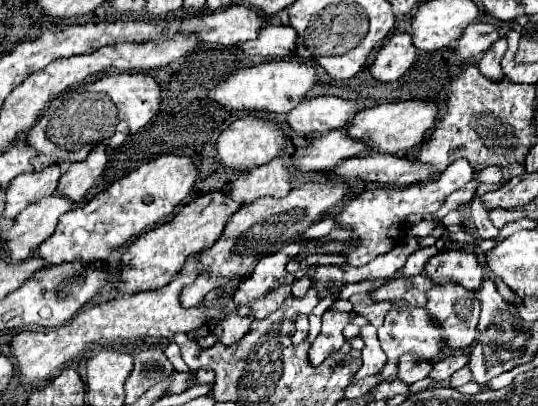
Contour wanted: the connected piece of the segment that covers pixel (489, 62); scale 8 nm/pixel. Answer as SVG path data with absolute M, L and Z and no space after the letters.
M501 38L501 42L495 42L495 44L483 54L483 58L481 58L481 62L479 62L479 72L481 72L485 78L489 78L489 80L493 80L493 82L501 82L501 80L505 78L505 76L503 76L503 70L501 70L501 58L503 58L505 50L507 50L507 40Z

